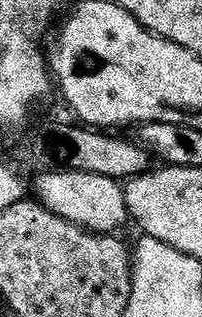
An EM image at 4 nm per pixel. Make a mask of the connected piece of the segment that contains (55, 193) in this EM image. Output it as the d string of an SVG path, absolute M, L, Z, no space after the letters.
M43 171L39 176L38 200L53 215L75 224L90 233L111 235L123 224L128 224L129 210L125 203L123 185L113 178L98 177L95 174L62 171Z

